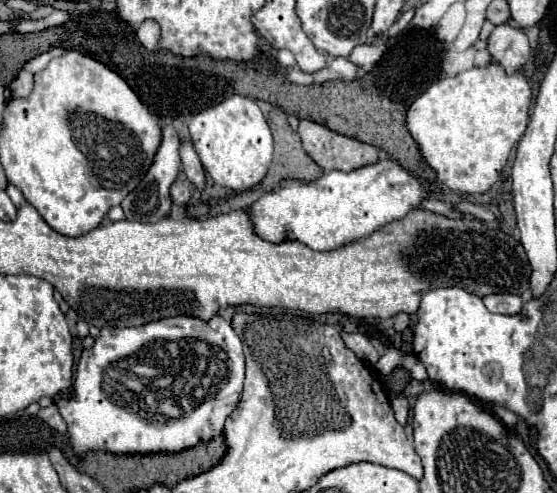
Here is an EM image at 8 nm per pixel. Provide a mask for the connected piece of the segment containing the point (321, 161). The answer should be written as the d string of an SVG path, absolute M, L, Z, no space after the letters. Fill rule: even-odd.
M301 120L299 136L305 152L323 168L323 170L343 170L351 172L367 164L377 162L379 150L371 144L359 142L355 138L341 136L329 130L323 124Z

